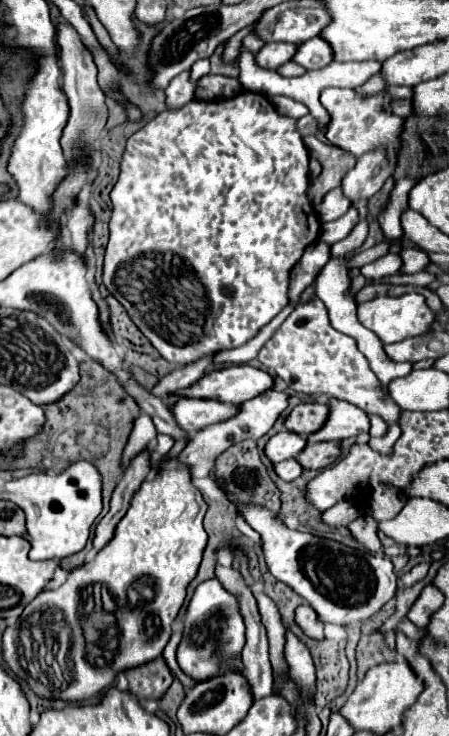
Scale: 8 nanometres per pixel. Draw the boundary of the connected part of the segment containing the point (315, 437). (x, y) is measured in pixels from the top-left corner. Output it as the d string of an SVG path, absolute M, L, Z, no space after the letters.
M329 400L329 408L331 412L325 426L319 432L307 436L309 442L345 440L359 436L361 432L369 432L369 416L361 408L355 408L343 400Z

